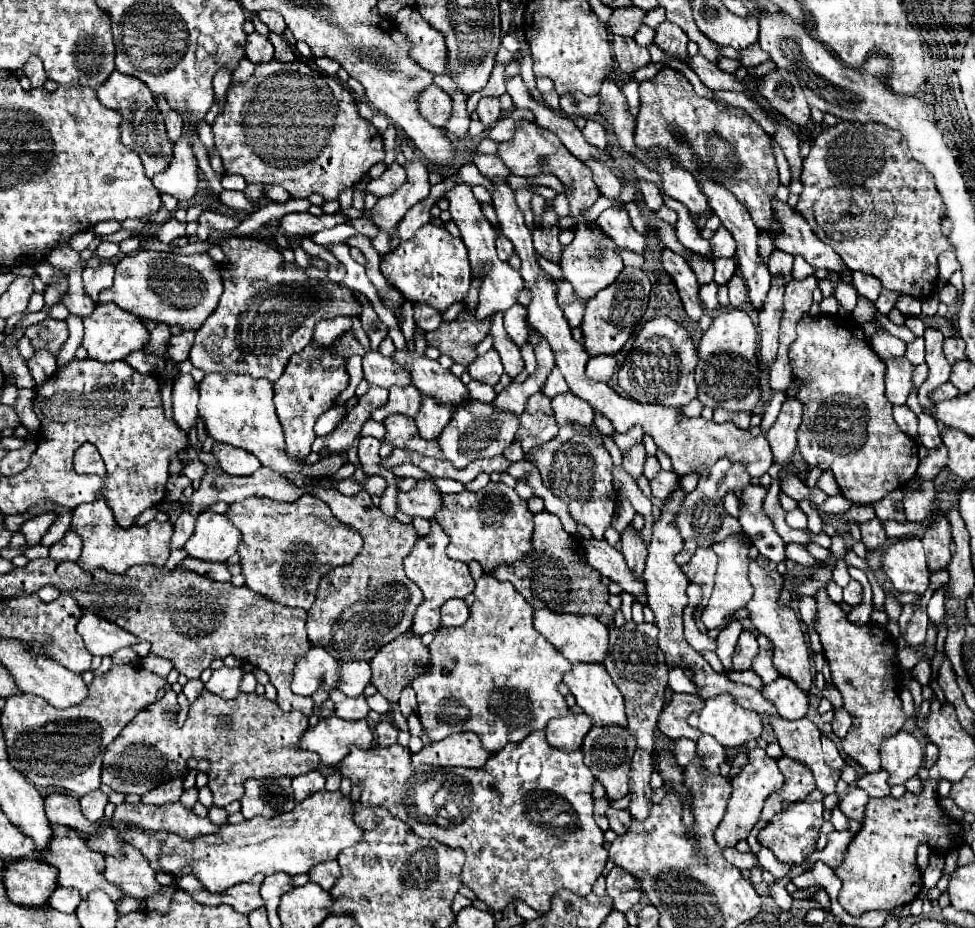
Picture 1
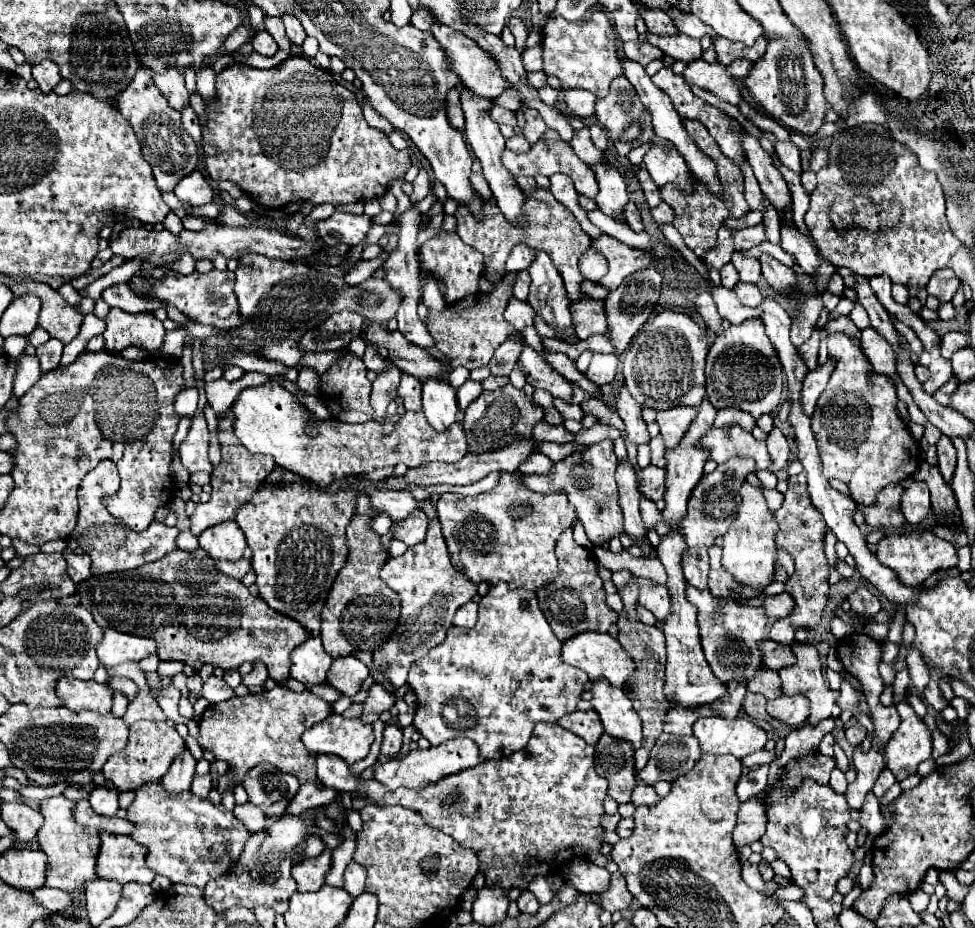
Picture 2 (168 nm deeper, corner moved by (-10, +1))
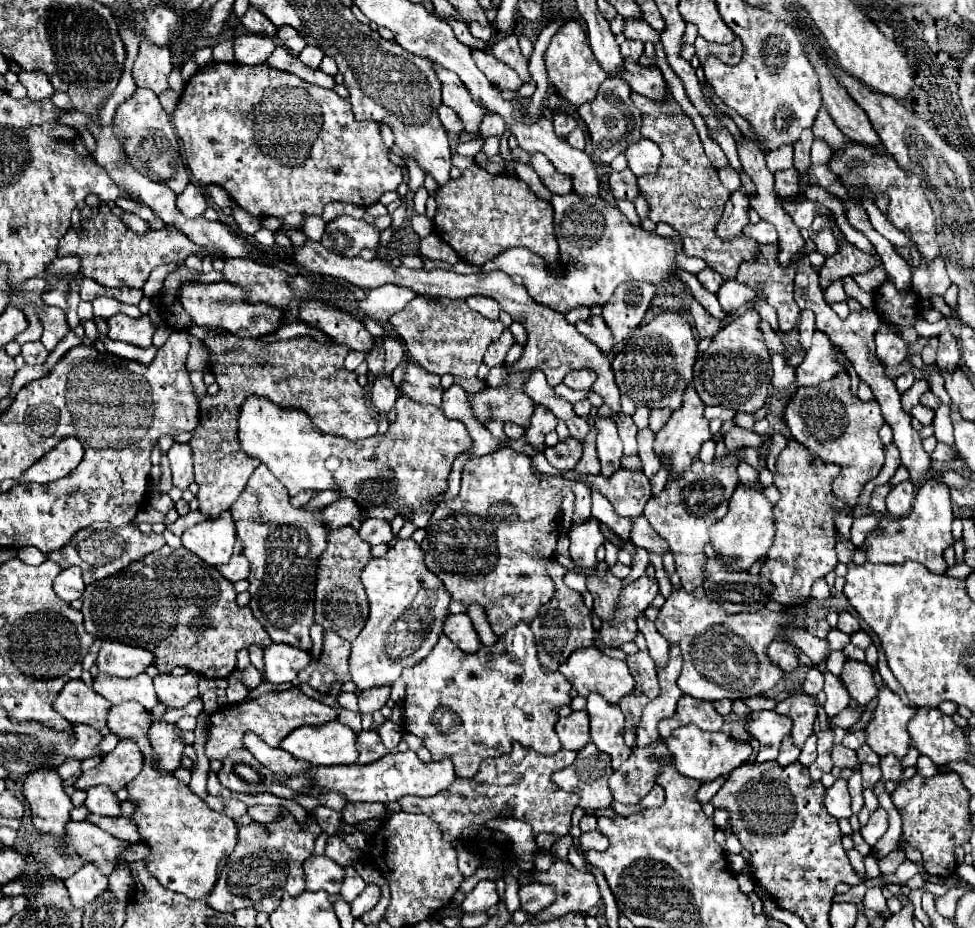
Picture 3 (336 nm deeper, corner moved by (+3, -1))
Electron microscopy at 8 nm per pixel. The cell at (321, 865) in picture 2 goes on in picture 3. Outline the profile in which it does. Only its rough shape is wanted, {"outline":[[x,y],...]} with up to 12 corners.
{"outline":[[326,855],[304,861],[308,891],[340,891],[344,869]]}

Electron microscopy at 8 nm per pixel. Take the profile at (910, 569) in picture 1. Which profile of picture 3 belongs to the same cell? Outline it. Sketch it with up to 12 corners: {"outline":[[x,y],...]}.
{"outline":[[926,479],[912,511],[880,519],[870,563],[948,569],[950,489]]}

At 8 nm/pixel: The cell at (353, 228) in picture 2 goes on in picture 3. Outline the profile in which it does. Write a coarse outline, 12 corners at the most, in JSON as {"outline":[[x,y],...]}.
{"outline":[[340,215],[320,243],[344,257],[376,249],[380,231],[362,219]]}

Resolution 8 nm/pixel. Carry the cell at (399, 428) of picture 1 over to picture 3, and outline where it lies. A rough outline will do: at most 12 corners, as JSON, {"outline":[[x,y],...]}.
{"outline":[[246,397],[238,441],[292,497],[340,489],[428,525],[464,423],[398,397],[364,441]]}

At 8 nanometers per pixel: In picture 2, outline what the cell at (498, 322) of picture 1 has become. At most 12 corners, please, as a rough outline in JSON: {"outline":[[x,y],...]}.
{"outline":[[535,349],[519,363],[529,385],[571,403],[571,383],[553,371]]}

